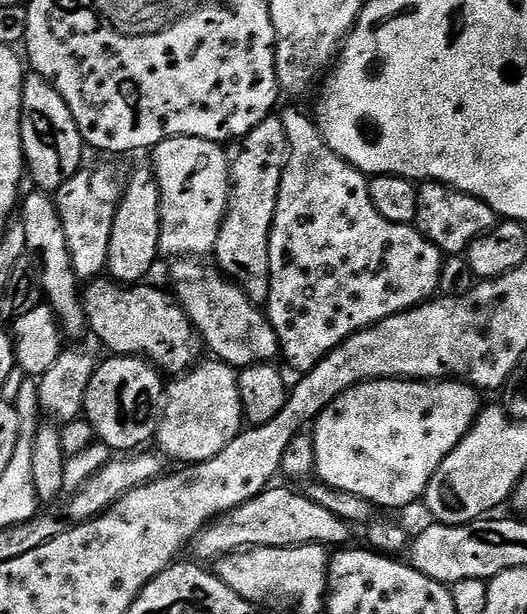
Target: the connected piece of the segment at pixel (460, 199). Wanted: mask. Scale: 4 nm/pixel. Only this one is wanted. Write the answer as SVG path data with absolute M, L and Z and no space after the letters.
M425 181L418 186L417 196L419 197L419 209L417 210L416 228L417 232L423 236L428 243L435 244L446 256L461 255L464 256L469 250L469 246L480 237L486 235L492 227L496 227L499 222L497 212L491 209L479 197L468 195L465 191L460 191L454 187L448 187L446 183L435 183Z

